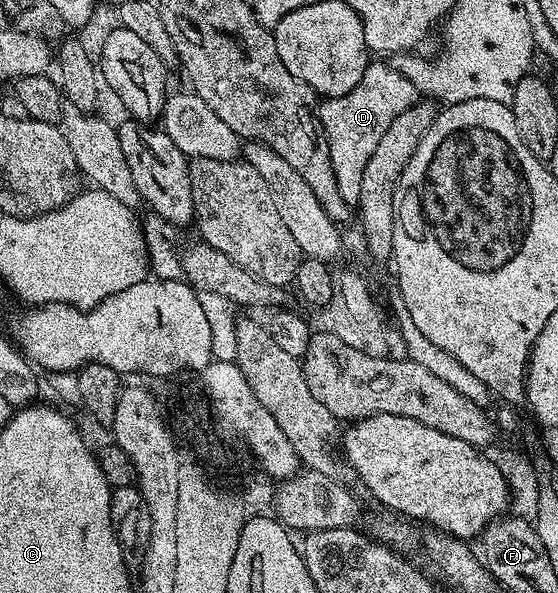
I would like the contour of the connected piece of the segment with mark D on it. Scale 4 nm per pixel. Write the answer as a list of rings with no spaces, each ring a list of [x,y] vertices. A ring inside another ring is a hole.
[[[370,62],[363,77],[359,77],[359,85],[355,85],[355,89],[342,95],[328,96],[318,106],[317,116],[327,137],[335,185],[339,185],[339,197],[343,197],[345,203],[357,204],[359,181],[371,153],[375,153],[375,145],[379,145],[383,133],[391,129],[395,117],[399,117],[403,109],[411,109],[418,99],[417,87],[403,73],[399,73],[396,66]]]

